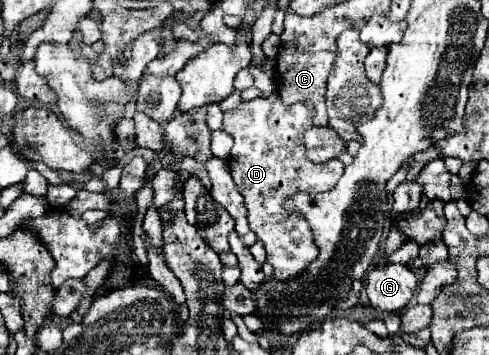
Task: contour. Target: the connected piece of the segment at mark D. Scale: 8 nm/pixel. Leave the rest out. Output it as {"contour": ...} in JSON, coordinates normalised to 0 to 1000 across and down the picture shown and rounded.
{"contour":[[[566,268],[546,279],[526,273],[456,324],[460,375],[481,397],[464,465],[481,521],[501,555],[509,634],[538,679],[546,735],[558,746],[566,792],[616,775],[652,718],[636,645],[616,645],[616,611],[607,600],[591,600],[579,572],[611,538],[673,538],[701,493],[701,459],[689,448],[681,459],[640,459],[628,448],[620,380],[640,352],[640,330],[644,301],[636,290],[603,290],[587,301]]]}

